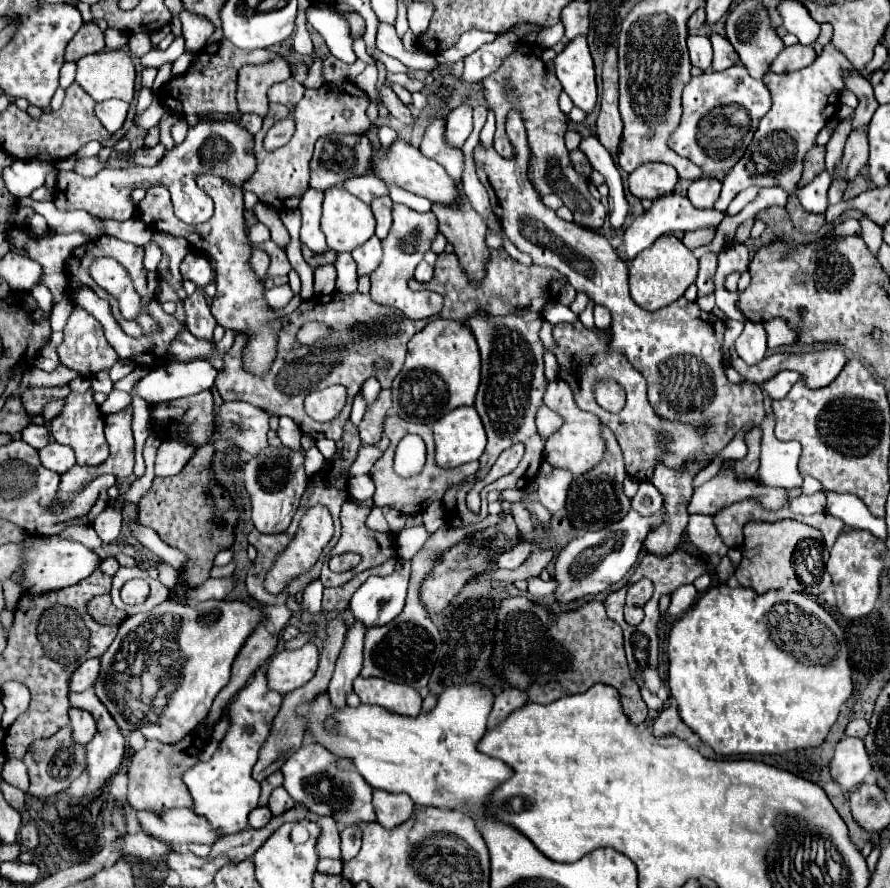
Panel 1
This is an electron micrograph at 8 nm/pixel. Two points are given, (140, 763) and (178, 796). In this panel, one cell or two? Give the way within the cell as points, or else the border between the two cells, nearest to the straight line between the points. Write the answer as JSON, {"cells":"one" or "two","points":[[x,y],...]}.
{"cells":"one","points":[[159,777]]}

